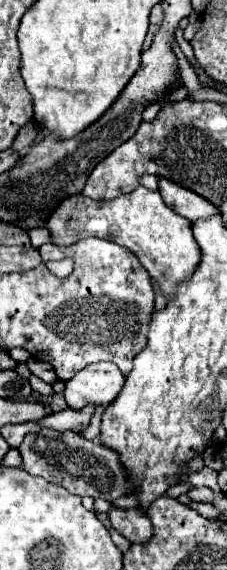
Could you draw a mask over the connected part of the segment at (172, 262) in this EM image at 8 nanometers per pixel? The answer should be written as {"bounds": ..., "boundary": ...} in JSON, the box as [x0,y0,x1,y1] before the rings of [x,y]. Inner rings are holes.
{"bounds":[46,185,200,297],"boundary":[[[138,185],[126,195],[118,195],[110,201],[94,201],[84,195],[68,197],[48,219],[46,229],[52,233],[56,245],[72,245],[84,237],[104,237],[130,251],[134,251],[144,269],[154,277],[166,297],[176,289],[176,283],[188,279],[200,261],[200,249],[192,235],[192,223],[174,213],[160,197],[158,191],[150,191]]]}

